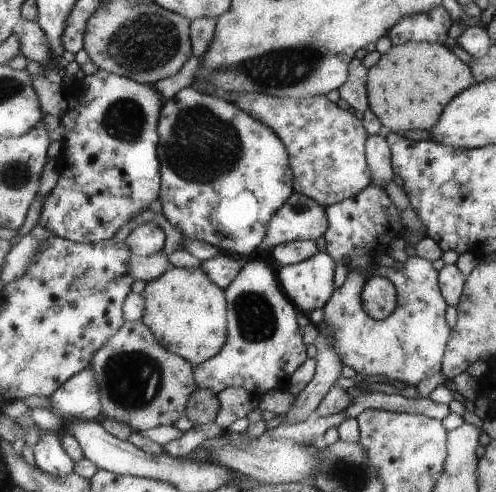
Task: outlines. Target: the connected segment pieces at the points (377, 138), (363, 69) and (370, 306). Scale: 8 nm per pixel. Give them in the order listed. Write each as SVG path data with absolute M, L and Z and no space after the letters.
M384 129L367 140L366 156L369 168L372 170L371 186L375 184L387 193L387 182L393 182L393 174L396 173L393 169L391 146L385 140Z
M354 59L349 66L348 80L340 87L340 98L357 112L370 109L368 96L369 70L362 60Z
M373 276L362 292L364 310L375 320L385 320L397 311L396 285L385 277Z

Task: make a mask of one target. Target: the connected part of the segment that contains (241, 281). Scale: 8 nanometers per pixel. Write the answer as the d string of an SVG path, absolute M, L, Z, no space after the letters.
M244 260L243 268L225 289L228 340L219 355L195 366L200 389L210 389L219 395L227 388L238 387L260 397L271 389L289 388L290 378L308 360L307 344L299 326L301 311L286 294L277 271L275 264Z

